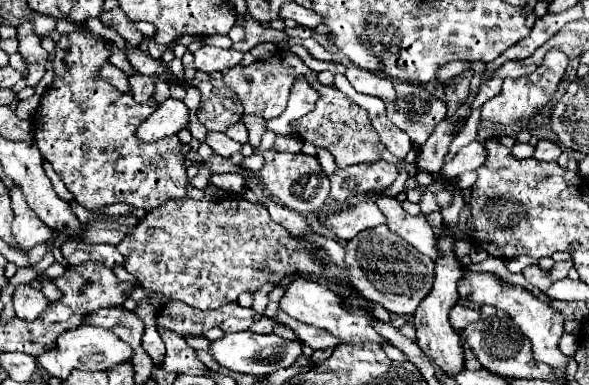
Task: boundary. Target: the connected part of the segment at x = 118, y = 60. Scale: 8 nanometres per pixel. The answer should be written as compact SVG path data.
M113 44L111 47L111 56L109 58L109 62L121 69L123 72L127 73L127 75L137 74L137 72L128 62L126 55L123 54L115 44Z

